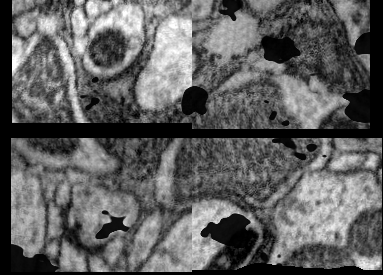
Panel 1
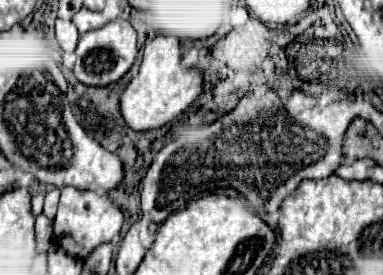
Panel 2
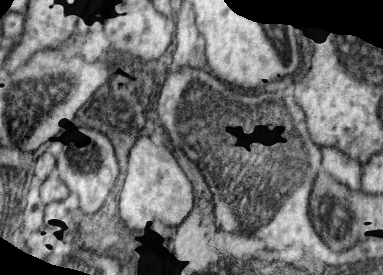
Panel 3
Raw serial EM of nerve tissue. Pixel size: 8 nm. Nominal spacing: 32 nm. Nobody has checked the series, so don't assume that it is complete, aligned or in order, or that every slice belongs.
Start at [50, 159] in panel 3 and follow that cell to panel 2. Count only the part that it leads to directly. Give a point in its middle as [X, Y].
[66, 34]

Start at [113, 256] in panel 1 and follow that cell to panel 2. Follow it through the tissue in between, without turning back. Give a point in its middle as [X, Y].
[100, 261]

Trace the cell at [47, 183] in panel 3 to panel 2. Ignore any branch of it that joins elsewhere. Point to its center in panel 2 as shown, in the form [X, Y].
[85, 21]

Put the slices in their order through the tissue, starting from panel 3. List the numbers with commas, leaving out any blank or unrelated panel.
3, 1, 2

